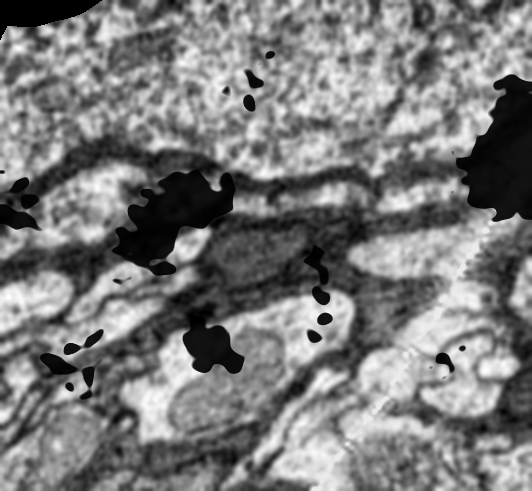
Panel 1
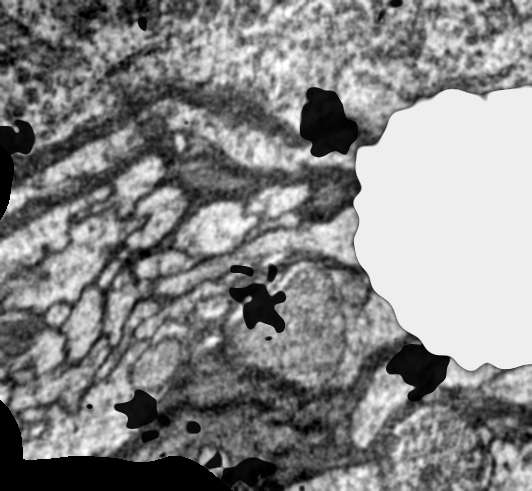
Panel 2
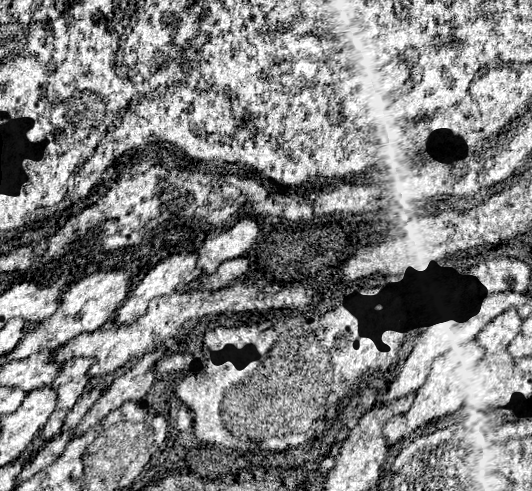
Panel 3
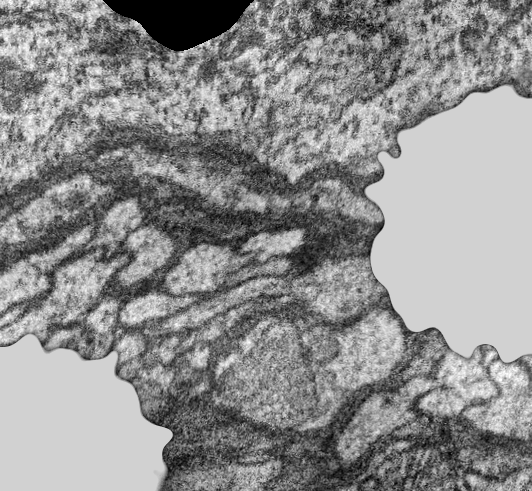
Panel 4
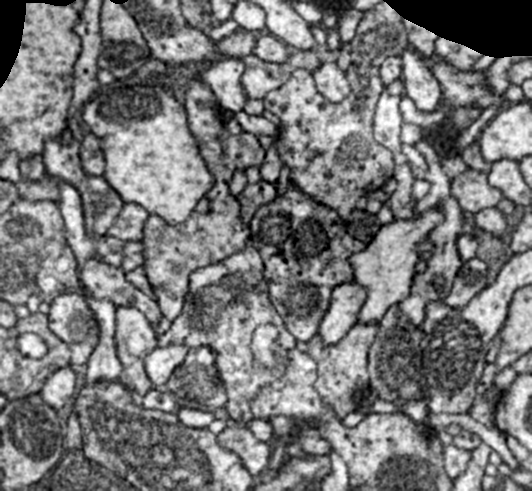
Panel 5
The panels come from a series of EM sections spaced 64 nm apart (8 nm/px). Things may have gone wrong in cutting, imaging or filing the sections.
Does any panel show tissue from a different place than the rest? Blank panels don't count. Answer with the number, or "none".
5

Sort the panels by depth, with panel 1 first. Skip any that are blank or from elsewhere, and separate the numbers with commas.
1, 3, 2, 4

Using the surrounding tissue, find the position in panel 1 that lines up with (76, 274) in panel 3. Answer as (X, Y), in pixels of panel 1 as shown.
(33, 257)

